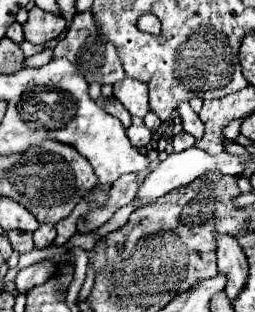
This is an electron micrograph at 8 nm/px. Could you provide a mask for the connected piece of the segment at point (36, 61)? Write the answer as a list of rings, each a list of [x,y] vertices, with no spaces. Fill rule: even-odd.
[[[45,49],[45,51],[41,51],[41,53],[33,55],[33,57],[29,57],[23,65],[33,69],[33,67],[41,67],[41,65],[45,65],[45,63],[49,63],[49,61],[51,61],[51,51],[47,51],[47,49]]]

